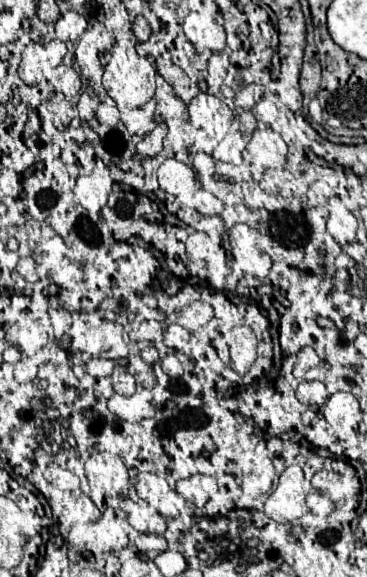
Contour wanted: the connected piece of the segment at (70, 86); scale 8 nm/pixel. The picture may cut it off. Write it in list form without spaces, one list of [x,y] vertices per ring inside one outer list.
[[[61,64],[54,69],[56,77],[62,77],[60,87],[55,87],[55,92],[61,92],[64,97],[73,98],[81,93],[81,81],[78,74],[70,65]]]

